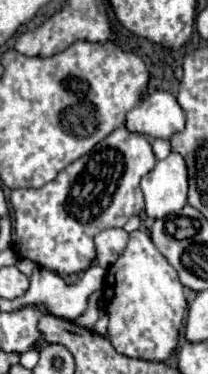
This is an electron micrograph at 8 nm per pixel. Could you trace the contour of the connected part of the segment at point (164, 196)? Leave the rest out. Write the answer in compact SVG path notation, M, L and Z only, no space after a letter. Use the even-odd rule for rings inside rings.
M170 153L166 159L158 161L154 169L142 177L142 193L146 199L146 215L152 219L180 211L188 197L184 157Z

